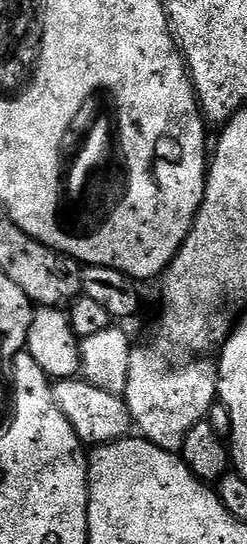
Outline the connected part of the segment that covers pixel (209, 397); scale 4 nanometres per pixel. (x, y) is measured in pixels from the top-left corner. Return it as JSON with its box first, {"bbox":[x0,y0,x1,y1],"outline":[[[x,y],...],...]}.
{"bbox":[122,346,219,453],"outline":[[[136,346],[129,357],[129,381],[125,385],[122,398],[131,414],[134,430],[142,438],[161,449],[179,453],[185,445],[185,437],[189,437],[189,429],[210,416],[211,407],[219,398],[219,368],[214,362],[183,363],[180,367],[174,367],[161,356],[154,355],[149,348]]]}

